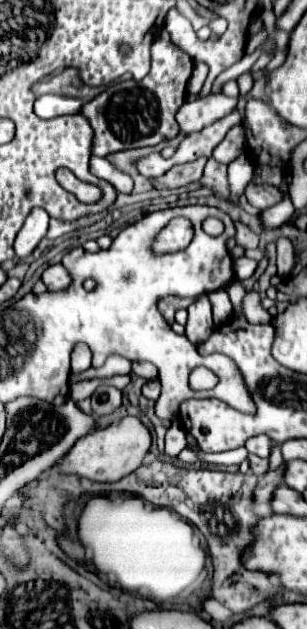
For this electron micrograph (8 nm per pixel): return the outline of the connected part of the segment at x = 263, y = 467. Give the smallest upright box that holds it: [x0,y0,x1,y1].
[249,455,269,475]

